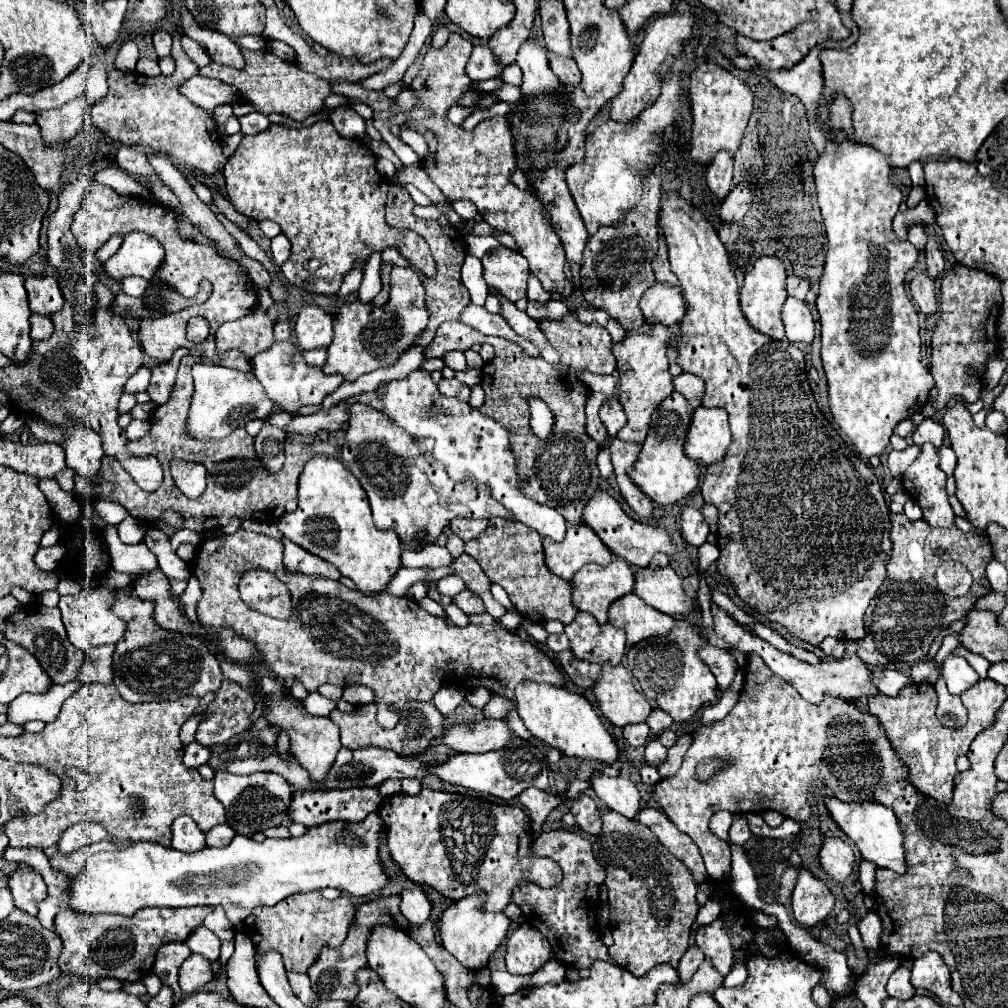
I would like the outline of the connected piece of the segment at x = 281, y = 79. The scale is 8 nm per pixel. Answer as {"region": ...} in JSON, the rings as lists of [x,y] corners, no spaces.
{"region":[[[269,48],[263,50],[241,50],[245,56],[245,68],[235,70],[231,66],[221,66],[217,62],[209,62],[205,68],[199,68],[201,76],[217,78],[237,90],[237,94],[251,104],[261,114],[285,114],[297,122],[307,120],[309,116],[321,112],[325,98],[331,94],[331,84],[313,76],[299,68],[295,62],[285,62],[275,56]]]}

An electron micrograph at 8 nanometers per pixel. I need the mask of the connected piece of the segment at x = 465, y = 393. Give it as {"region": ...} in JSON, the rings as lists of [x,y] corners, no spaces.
{"region":[[[441,378],[439,382],[439,388],[441,388],[441,394],[445,396],[455,396],[459,400],[469,400],[469,394],[471,394],[471,388],[463,382],[459,382],[457,378]]]}

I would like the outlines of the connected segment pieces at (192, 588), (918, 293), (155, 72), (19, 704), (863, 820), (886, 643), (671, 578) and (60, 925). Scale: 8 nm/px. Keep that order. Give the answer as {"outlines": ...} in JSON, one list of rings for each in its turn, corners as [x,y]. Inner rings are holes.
{"outlines":[[[[191,576],[191,578],[189,578],[189,582],[187,582],[185,592],[181,594],[181,600],[183,600],[183,604],[185,604],[185,614],[187,614],[187,618],[189,618],[193,624],[197,624],[197,622],[199,622],[199,620],[197,620],[197,616],[195,616],[195,606],[197,606],[199,596],[201,596],[201,586],[199,586],[197,578],[195,578],[195,576]]],[[[925,272],[917,274],[911,282],[909,282],[909,290],[911,296],[915,300],[915,304],[919,306],[919,310],[923,314],[933,314],[937,310],[937,298],[935,298],[935,280],[929,278]]],[[[141,58],[137,62],[137,72],[143,76],[159,76],[161,74],[157,60],[151,60],[151,58]]],[[[77,680],[65,684],[65,686],[49,686],[43,694],[21,694],[9,704],[9,720],[15,724],[25,724],[29,720],[41,720],[49,722],[57,716],[63,700],[73,694],[83,684],[77,684]]],[[[825,798],[825,804],[833,820],[841,826],[841,830],[857,844],[863,860],[869,860],[879,868],[891,868],[899,874],[907,872],[903,830],[901,830],[899,818],[891,808],[885,808],[883,804],[877,804],[877,802],[857,804],[857,802],[841,802],[837,798]]],[[[891,514],[891,540],[893,540],[893,556],[887,564],[887,578],[881,584],[877,596],[871,600],[865,614],[865,638],[859,640],[857,656],[871,666],[887,666],[895,660],[899,662],[921,662],[927,658],[931,644],[943,634],[943,630],[953,622],[965,616],[977,596],[991,592],[991,584],[987,576],[977,576],[971,588],[979,588],[977,592],[969,592],[961,598],[945,596],[935,582],[935,570],[941,560],[957,560],[965,562],[971,572],[985,572],[989,564],[991,548],[989,544],[973,532],[961,532],[959,528],[929,528],[925,520],[911,522],[905,514]],[[937,548],[947,548],[945,556],[937,556]]],[[[671,566],[649,570],[641,568],[635,574],[635,594],[641,596],[649,606],[657,608],[663,614],[669,616],[689,616],[695,614],[697,608],[693,606],[693,600],[683,590],[681,578],[675,574]]],[[[67,904],[55,916],[55,932],[63,940],[59,956],[61,972],[85,978],[115,978],[121,982],[137,982],[153,970],[155,952],[169,942],[185,942],[187,936],[203,924],[203,918],[213,910],[211,906],[171,908],[149,907],[137,910],[133,916],[95,914],[87,916],[75,912]]]]}

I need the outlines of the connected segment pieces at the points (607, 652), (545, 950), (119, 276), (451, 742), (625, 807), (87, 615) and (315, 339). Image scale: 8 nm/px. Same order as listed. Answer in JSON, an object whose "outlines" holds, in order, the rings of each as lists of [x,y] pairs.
{"outlines":[[[[579,612],[571,624],[565,626],[571,640],[571,650],[577,658],[587,662],[619,664],[625,654],[625,632],[613,624],[597,624],[589,612]]],[[[521,924],[515,932],[511,932],[507,940],[507,954],[505,954],[507,970],[511,974],[537,972],[551,958],[553,958],[551,944],[537,928],[529,924]]],[[[131,232],[125,236],[117,254],[105,262],[105,270],[115,280],[123,280],[125,276],[141,276],[151,280],[163,264],[163,256],[165,250],[159,240],[145,232]]],[[[481,720],[467,724],[453,724],[445,732],[445,744],[457,752],[489,752],[499,750],[509,744],[513,730],[507,720]]],[[[601,772],[591,774],[591,786],[595,794],[615,812],[635,818],[639,812],[639,790],[637,786],[623,776],[605,776]]],[[[93,588],[93,590],[83,590],[77,596],[61,596],[59,606],[61,606],[63,624],[65,624],[69,640],[77,648],[89,652],[95,646],[113,644],[121,640],[121,636],[125,634],[125,620],[121,620],[111,610],[113,602],[115,602],[115,592],[111,592],[109,588]]],[[[303,304],[295,322],[295,336],[303,350],[329,346],[333,338],[333,316],[317,304]]]]}

